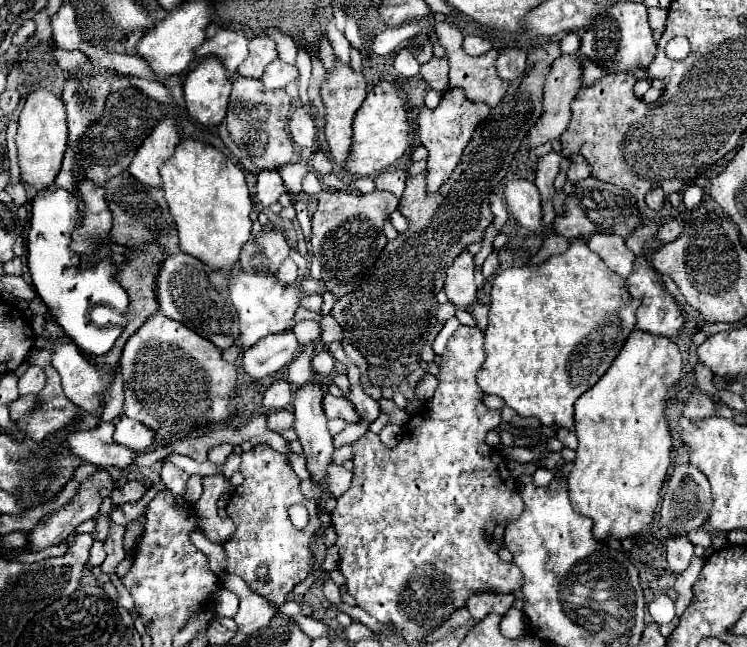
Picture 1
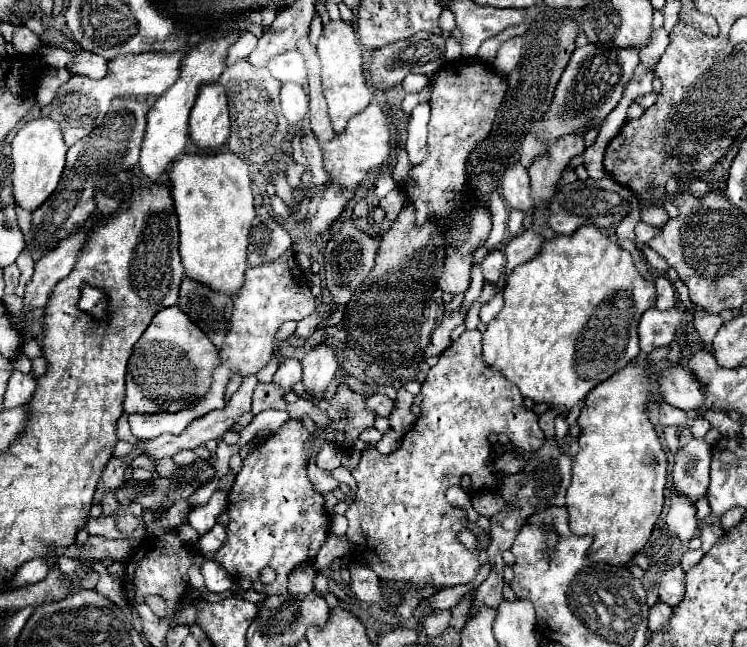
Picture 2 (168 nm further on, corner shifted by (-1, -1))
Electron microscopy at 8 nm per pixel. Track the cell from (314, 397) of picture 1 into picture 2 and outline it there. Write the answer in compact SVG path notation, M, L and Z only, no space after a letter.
M317 345L313 347L303 363L303 385L305 391L309 393L309 401L319 405L319 401L325 399L325 389L327 385L335 379L335 371L339 369L337 357L331 347L327 345Z

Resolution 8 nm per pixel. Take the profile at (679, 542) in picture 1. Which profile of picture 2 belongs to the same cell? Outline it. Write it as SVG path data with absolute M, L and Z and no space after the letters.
M671 495L671 509L665 517L667 529L679 541L687 543L697 535L697 519L695 519L695 505L679 495Z

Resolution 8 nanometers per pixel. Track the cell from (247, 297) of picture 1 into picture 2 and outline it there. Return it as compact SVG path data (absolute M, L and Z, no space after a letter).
M289 249L285 255L281 255L277 261L259 265L259 267L249 267L245 271L245 283L241 291L235 293L233 297L233 315L231 315L231 329L223 341L221 347L221 365L217 367L219 371L213 373L213 385L207 393L205 399L197 401L193 407L181 409L177 413L149 413L149 415L129 415L129 427L131 433L137 439L155 439L159 435L171 433L179 435L193 419L213 411L213 409L223 409L225 407L225 385L229 383L229 377L239 371L243 377L257 373L263 369L273 355L273 339L279 331L279 327L285 321L301 321L307 315L315 311L315 299L311 295L307 279L303 279L303 273L299 265L295 263L295 251Z

